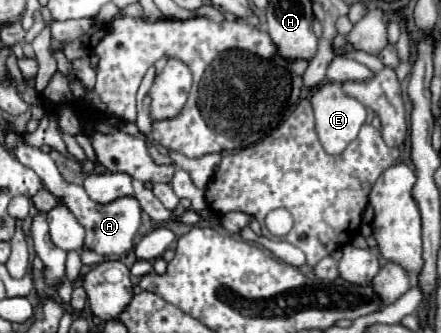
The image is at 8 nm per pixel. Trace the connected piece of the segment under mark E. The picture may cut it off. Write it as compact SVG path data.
M337 82L323 84L319 90L315 90L311 96L311 106L315 112L315 130L327 154L341 154L357 138L361 126L367 122L367 108L353 96L347 96Z

